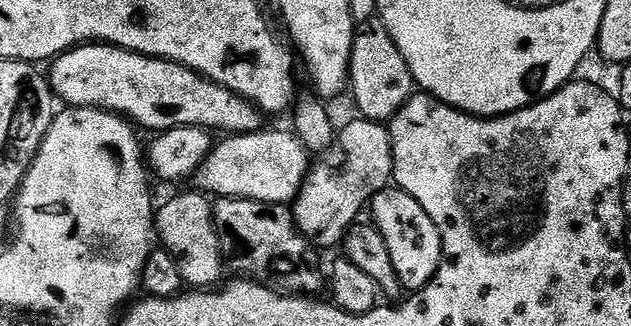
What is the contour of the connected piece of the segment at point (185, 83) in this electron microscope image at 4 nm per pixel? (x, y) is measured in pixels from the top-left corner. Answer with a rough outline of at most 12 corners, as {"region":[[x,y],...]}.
{"region":[[97,41],[56,56],[61,104],[151,133],[249,135],[256,104],[168,59]]}

